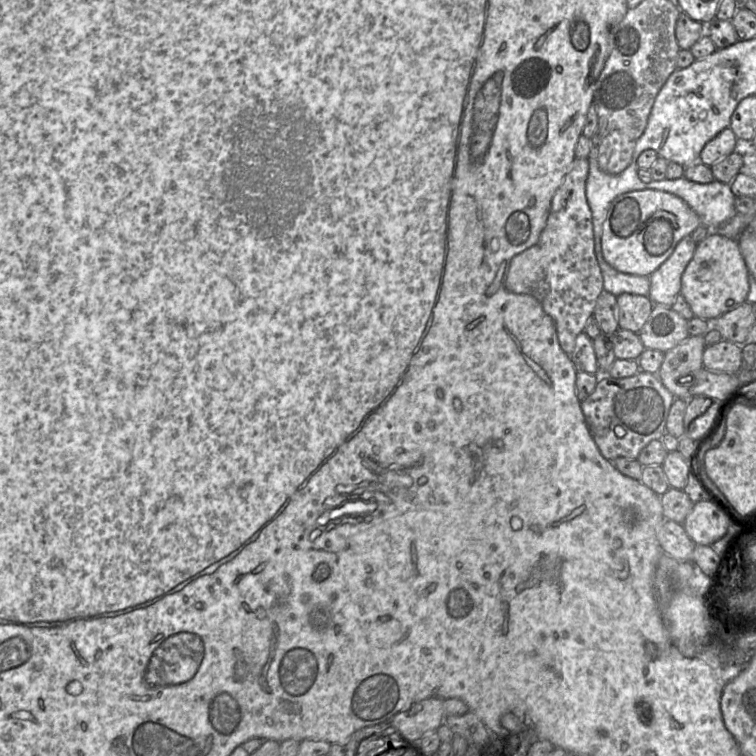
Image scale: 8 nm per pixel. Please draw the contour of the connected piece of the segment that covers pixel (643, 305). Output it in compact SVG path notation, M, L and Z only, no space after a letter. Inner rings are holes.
M622 293L617 296L618 327L639 333L654 307L649 296Z

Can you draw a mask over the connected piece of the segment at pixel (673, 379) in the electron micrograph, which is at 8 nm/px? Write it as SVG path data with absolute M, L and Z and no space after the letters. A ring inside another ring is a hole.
M704 335L689 336L664 354L657 373L663 385L675 398L691 399L690 387L703 366Z

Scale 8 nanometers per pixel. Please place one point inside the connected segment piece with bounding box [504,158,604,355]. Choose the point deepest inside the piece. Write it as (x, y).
(561, 271)

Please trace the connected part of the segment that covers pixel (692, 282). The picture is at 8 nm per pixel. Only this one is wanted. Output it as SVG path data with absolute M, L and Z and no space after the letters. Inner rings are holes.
M712 233L697 244L681 279L681 291L694 316L713 323L718 317L747 301L749 271L738 241Z

